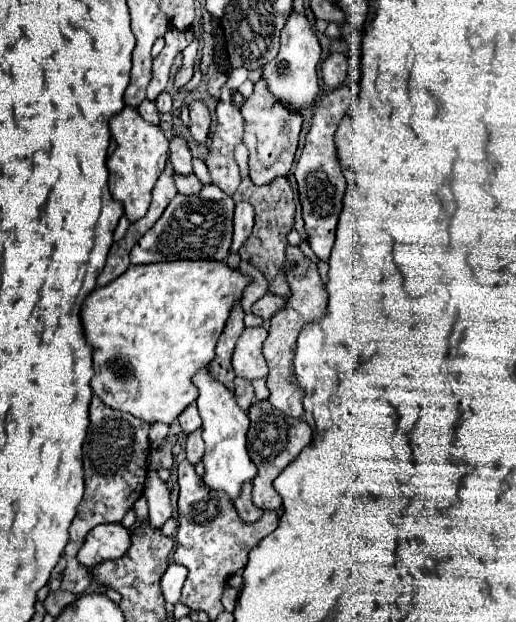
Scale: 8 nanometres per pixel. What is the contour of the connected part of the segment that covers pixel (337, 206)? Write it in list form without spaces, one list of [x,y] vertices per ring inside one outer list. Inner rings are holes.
[[[341,85],[339,89],[331,91],[329,95],[323,95],[317,101],[313,109],[313,125],[307,133],[301,159],[295,165],[295,179],[299,185],[299,199],[303,205],[305,231],[309,235],[311,249],[321,261],[329,261],[329,255],[335,243],[339,217],[343,213],[345,193],[347,193],[347,181],[345,181],[345,175],[337,157],[337,147],[335,147],[335,131],[341,125],[341,121],[347,117],[351,109],[349,105],[353,105],[355,101],[357,101],[357,93],[349,89],[347,85]]]

